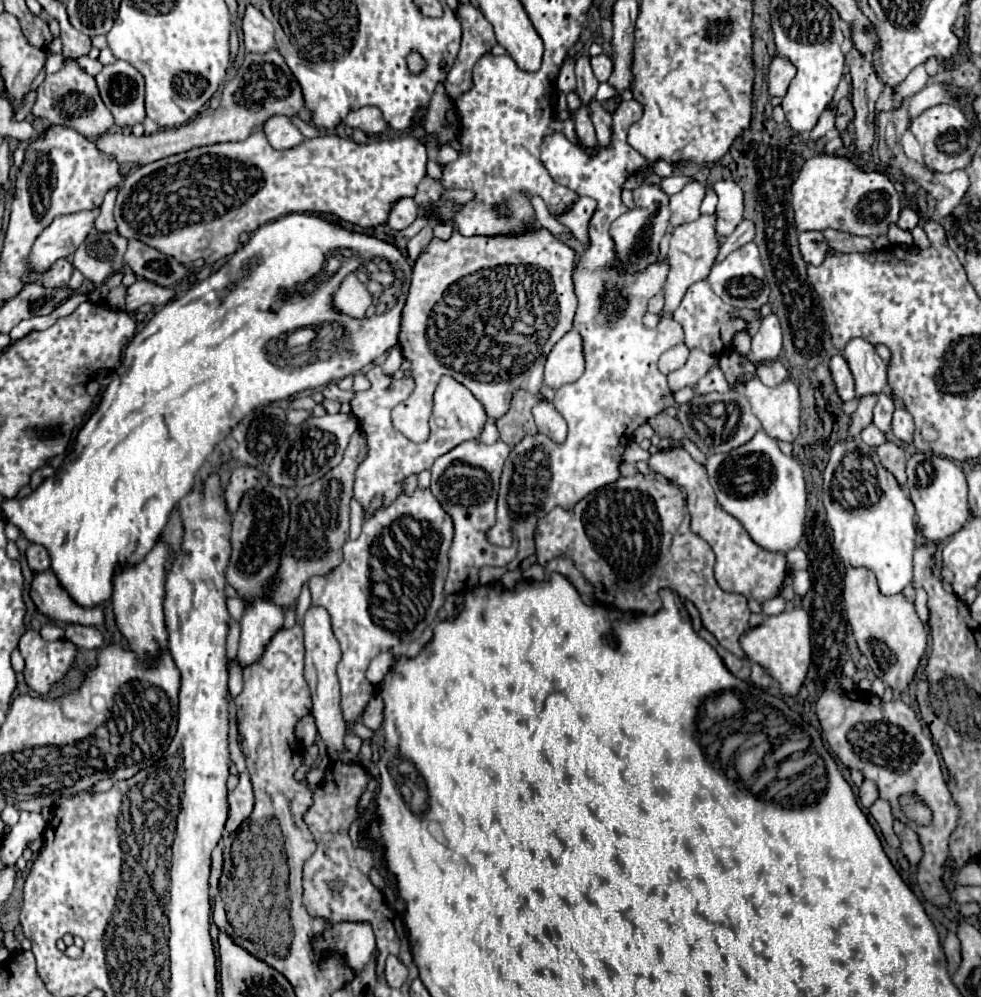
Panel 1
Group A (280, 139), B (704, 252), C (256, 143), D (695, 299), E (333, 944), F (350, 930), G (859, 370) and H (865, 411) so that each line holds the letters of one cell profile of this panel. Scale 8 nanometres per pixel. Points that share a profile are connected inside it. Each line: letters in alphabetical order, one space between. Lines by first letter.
A
B
C
D
E F
G
H

